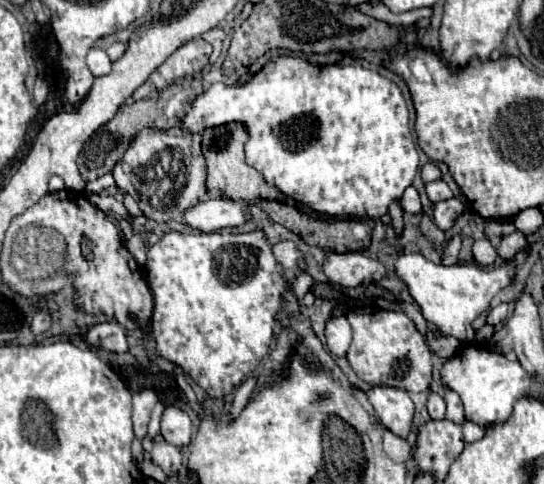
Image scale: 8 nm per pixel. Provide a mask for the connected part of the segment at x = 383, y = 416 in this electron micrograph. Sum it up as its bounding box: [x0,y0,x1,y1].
[369,387,415,437]

